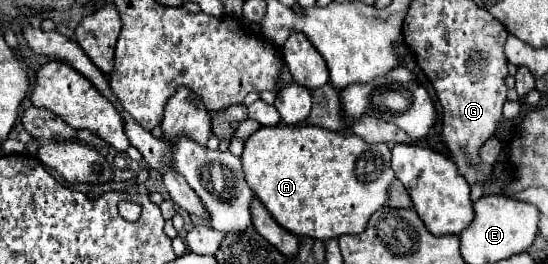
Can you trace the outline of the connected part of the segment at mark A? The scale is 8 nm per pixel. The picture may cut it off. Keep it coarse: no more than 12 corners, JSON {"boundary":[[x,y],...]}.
{"boundary":[[259,128],[247,182],[291,234],[361,234],[395,180],[389,144]]}

